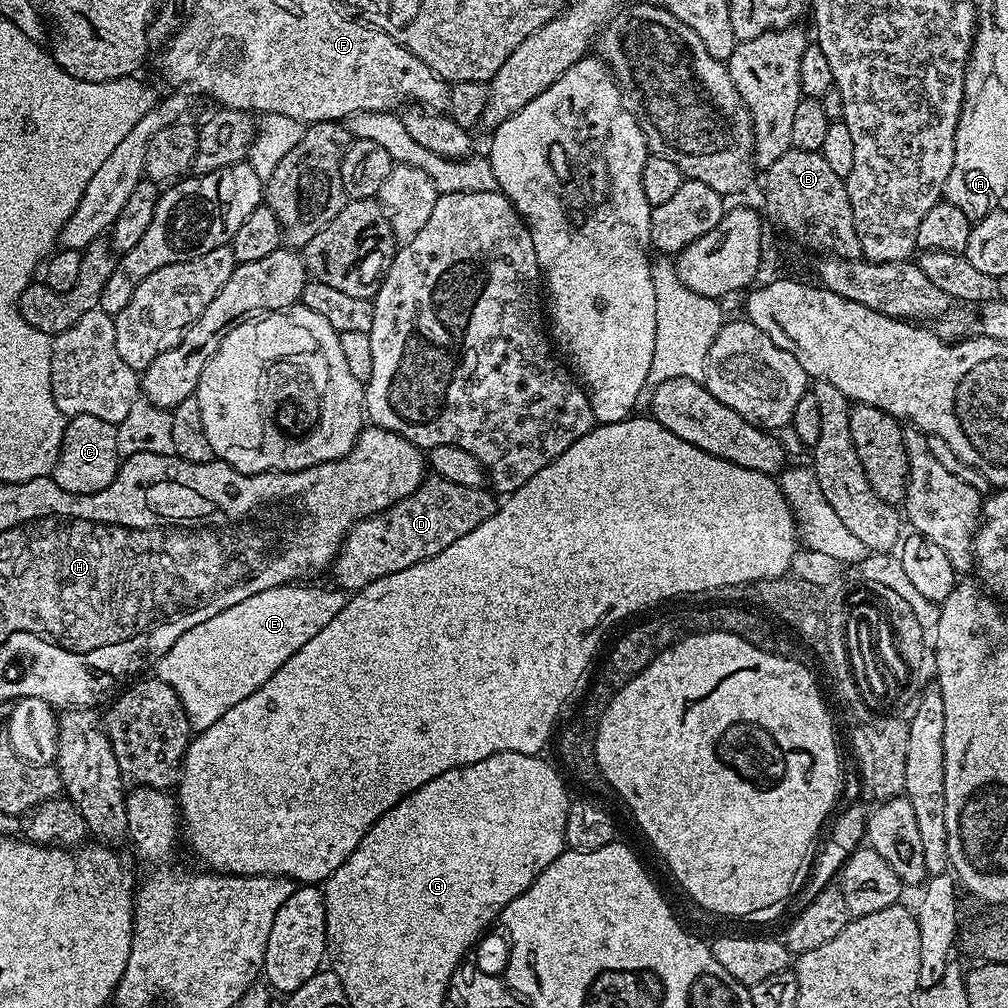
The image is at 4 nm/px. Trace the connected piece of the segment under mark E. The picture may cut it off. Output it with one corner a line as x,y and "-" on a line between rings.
297,582
262,590
262,594
254,594
254,598
246,598
246,602
238,602
238,606
230,606
230,610
222,610
222,614
214,614
214,618
206,618
206,622
198,622
198,626
186,630
186,634
182,634
182,638
156,661
155,675
176,691
193,729
214,726
230,706
238,706
242,698
250,698
250,694
271,678
290,654
302,650
302,646
306,646
306,642
310,642
310,638
314,638
314,634
318,634
318,630
322,630
322,626
326,626
348,601
348,596
340,590
331,592
328,588
304,587
308,586

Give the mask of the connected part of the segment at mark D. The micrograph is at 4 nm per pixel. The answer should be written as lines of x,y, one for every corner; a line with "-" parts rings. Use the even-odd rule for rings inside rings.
439,478
425,479
414,494
394,502
378,514
359,520
340,545
340,552
330,565
330,573
345,593
359,592
371,580
442,554
450,542
462,538
462,534
470,534
474,526
486,522
486,518
496,513
497,507
497,497
487,487
454,486
454,482

